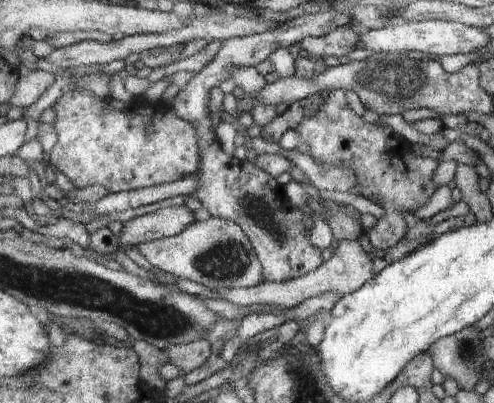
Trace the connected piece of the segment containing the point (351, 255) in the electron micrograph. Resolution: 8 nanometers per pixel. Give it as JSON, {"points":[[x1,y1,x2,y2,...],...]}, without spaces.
{"points":[[357,239,338,241,331,256,323,261,315,270,303,276,287,279,278,283,261,282,254,287,237,287,235,289,210,289,216,291,223,299,239,306,253,306,253,304,277,305,284,309,301,304,305,298,319,296,323,292,335,292,337,296,356,291,365,282,371,280,373,273,372,261,367,258]]}

